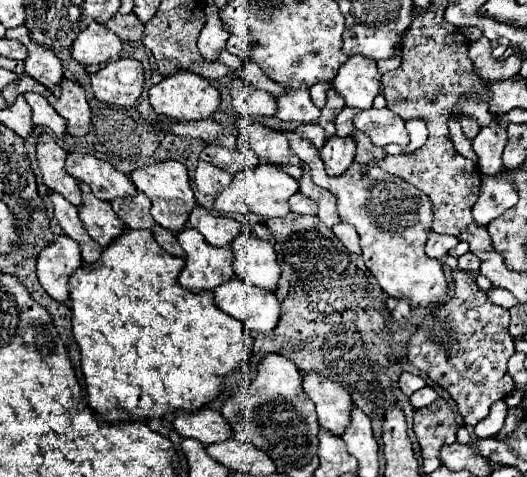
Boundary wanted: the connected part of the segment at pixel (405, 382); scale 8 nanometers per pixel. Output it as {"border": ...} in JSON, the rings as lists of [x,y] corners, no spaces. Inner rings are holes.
{"border":[[[403,372],[401,378],[399,378],[399,388],[405,396],[411,396],[413,392],[421,390],[425,386],[425,380],[421,376],[415,376],[415,374],[409,374],[409,372]]]}

